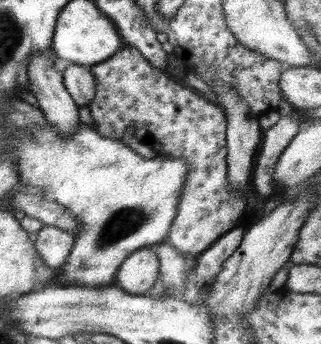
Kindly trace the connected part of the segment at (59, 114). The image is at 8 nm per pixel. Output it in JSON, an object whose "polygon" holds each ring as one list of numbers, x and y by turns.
{"polygon":[[32,55,27,67,27,79,29,85,27,91,36,97,40,109,43,111,48,123,52,123,58,129,58,135,72,135,82,121,78,119,79,105,65,89,63,75,59,67,55,67,55,55]]}

